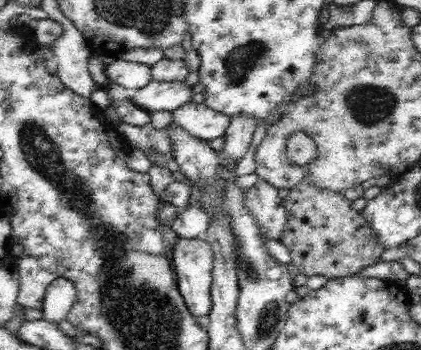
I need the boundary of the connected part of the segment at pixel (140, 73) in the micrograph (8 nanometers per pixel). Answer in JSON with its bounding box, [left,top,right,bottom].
[106,60,153,94]

